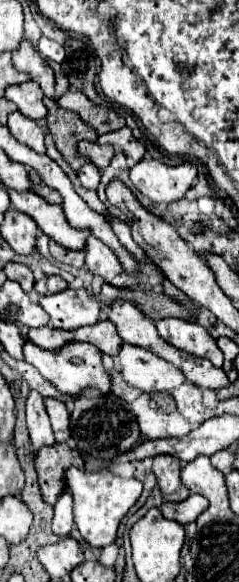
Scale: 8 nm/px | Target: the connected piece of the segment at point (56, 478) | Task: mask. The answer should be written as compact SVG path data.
M56 443L50 447L42 447L36 455L36 473L40 481L40 493L42 499L50 505L56 503L56 499L64 491L64 471L72 465L80 467L84 461L76 449L72 449L66 443Z

